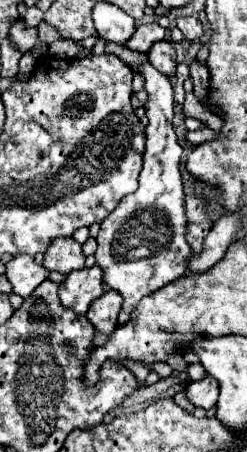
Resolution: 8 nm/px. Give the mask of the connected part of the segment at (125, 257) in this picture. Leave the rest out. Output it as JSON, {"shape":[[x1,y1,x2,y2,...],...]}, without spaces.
{"shape":[[144,63,140,73,144,75,144,89,150,95,146,105,150,123,146,127,146,151,140,187,138,191,128,193,100,223,100,233,96,237,98,249,94,253,96,263,104,271,104,283,124,297,122,309,126,313,132,313,142,297,158,291,172,279,182,277,188,269,188,257,192,253,184,237,186,215,180,173,180,157,184,149,172,129,174,91,168,77,156,71,150,63]]}

